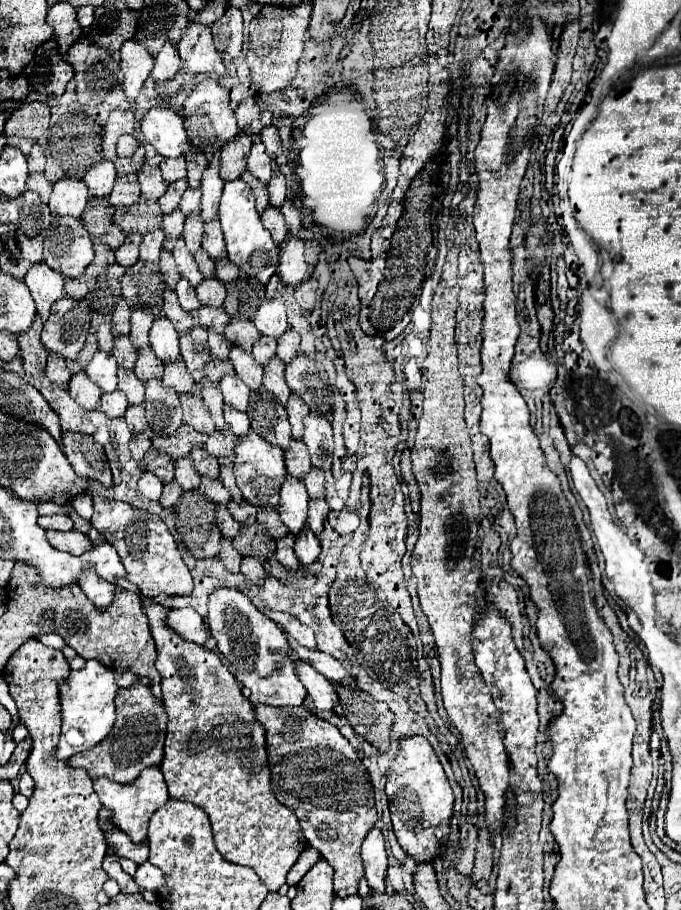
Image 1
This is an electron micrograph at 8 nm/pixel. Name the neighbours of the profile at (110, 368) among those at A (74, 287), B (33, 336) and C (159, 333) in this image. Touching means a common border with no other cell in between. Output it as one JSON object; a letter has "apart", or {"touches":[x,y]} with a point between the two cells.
{"A":"apart","B":"apart","C":"apart"}

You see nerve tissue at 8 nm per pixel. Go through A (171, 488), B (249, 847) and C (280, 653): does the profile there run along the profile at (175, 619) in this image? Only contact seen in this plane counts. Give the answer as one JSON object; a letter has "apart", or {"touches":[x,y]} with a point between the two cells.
{"A":"apart","B":{"touches":[178,633]},"C":{"touches":[207,625]}}

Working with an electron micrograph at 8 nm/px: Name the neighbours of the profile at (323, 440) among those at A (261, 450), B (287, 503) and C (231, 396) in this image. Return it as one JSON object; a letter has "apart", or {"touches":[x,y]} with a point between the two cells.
{"A":"apart","B":"apart","C":"apart"}

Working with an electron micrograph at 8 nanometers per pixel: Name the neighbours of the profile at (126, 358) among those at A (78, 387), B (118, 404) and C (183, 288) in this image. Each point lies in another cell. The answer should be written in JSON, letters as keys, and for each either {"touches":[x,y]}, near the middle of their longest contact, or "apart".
{"A":"apart","B":"apart","C":"apart"}

